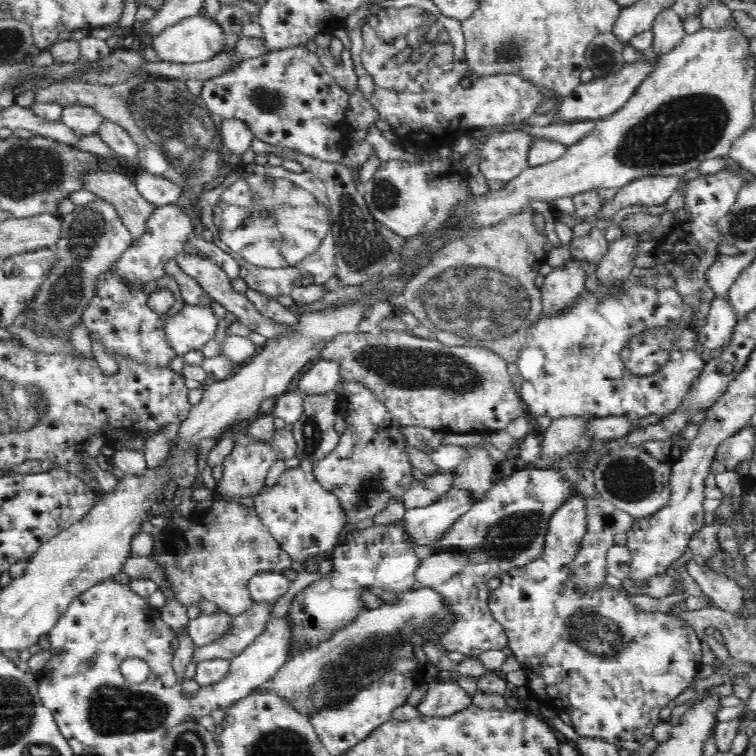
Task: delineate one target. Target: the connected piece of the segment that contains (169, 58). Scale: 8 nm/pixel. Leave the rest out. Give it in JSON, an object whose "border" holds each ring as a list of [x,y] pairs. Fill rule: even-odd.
{"border":[[[204,13],[184,18],[152,38],[151,46],[160,56],[160,60],[169,63],[192,64],[210,60],[218,55],[225,46],[222,28],[213,18]]]}

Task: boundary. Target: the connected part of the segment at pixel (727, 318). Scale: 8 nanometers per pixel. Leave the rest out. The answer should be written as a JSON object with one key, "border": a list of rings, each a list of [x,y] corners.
{"border":[[[716,298],[711,302],[707,321],[696,334],[698,342],[705,348],[716,350],[731,342],[737,325],[736,314],[727,300]]]}

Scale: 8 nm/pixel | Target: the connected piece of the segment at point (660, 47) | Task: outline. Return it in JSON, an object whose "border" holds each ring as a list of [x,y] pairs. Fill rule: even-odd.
{"border":[[[664,8],[656,17],[652,28],[653,53],[668,54],[676,45],[687,36],[683,28],[683,20],[672,8]]]}

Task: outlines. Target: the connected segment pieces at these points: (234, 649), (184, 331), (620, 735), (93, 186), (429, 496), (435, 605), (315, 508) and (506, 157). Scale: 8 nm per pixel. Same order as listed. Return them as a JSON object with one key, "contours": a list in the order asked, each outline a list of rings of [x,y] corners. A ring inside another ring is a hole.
{"contours":[[[[254,602],[246,612],[235,616],[233,625],[221,639],[208,646],[198,647],[191,662],[197,664],[204,660],[233,659],[240,655],[260,633],[264,632],[272,616],[274,603]]],[[[190,306],[175,316],[164,318],[164,340],[176,355],[184,356],[190,351],[201,350],[214,338],[218,317],[211,306]]],[[[569,482],[569,494],[562,502],[561,506],[550,517],[547,533],[545,536],[545,546],[540,556],[536,560],[532,560],[530,564],[518,568],[512,568],[508,572],[501,574],[501,585],[489,591],[488,606],[492,616],[504,627],[504,632],[507,634],[507,642],[509,648],[512,650],[515,657],[520,662],[522,670],[524,670],[526,688],[528,696],[533,701],[535,707],[545,707],[556,711],[556,713],[566,713],[572,719],[572,725],[575,732],[580,737],[595,737],[614,744],[618,749],[625,749],[631,754],[636,753],[640,748],[653,738],[653,731],[657,728],[660,720],[660,712],[662,709],[668,707],[670,701],[678,694],[682,694],[686,690],[696,672],[698,672],[699,665],[702,660],[702,648],[700,647],[700,635],[695,631],[681,616],[674,617],[668,613],[644,611],[640,609],[634,602],[632,602],[628,595],[629,593],[624,589],[610,588],[607,584],[599,591],[592,591],[588,595],[578,595],[572,588],[572,583],[568,583],[569,565],[572,564],[574,554],[578,552],[578,548],[582,544],[582,540],[587,531],[587,517],[588,517],[588,503],[587,498],[584,498],[576,489],[578,484],[574,485]]],[[[120,171],[88,175],[86,188],[114,205],[134,242],[146,234],[147,220],[158,206],[139,193],[137,186],[132,183],[131,173]]],[[[440,471],[424,480],[416,481],[410,487],[410,490],[404,494],[400,502],[402,502],[406,511],[431,506],[453,487],[452,478],[452,472],[444,473]]],[[[431,586],[406,589],[395,603],[383,603],[376,609],[366,608],[350,624],[337,629],[328,640],[294,653],[278,672],[264,684],[258,684],[253,692],[276,695],[298,715],[312,720],[312,716],[326,708],[342,708],[348,704],[360,691],[391,671],[392,663],[398,659],[412,659],[412,648],[422,648],[426,640],[432,640],[448,654],[447,648],[441,646],[441,640],[451,628],[450,616],[455,620],[450,600],[442,592]]],[[[300,465],[286,469],[275,486],[264,486],[252,498],[258,517],[291,560],[307,564],[310,556],[332,551],[340,543],[339,534],[344,528],[345,514],[341,511],[336,495],[328,492],[316,480],[312,469]]],[[[524,131],[493,134],[478,150],[479,170],[488,180],[507,183],[529,167],[528,150],[533,137]]]]}

